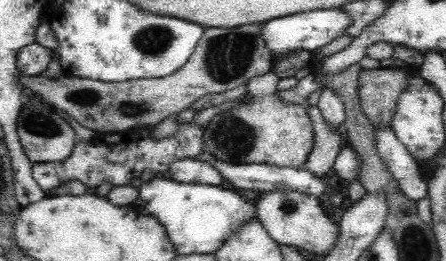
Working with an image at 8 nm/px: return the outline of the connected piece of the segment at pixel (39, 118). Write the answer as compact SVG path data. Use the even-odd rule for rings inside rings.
M39 96L29 98L21 112L19 112L19 120L17 120L17 134L19 134L19 142L23 146L23 150L27 152L27 158L33 164L49 164L49 162L63 162L65 158L71 156L73 148L77 146L77 134L75 130L53 110L55 106L43 102Z

